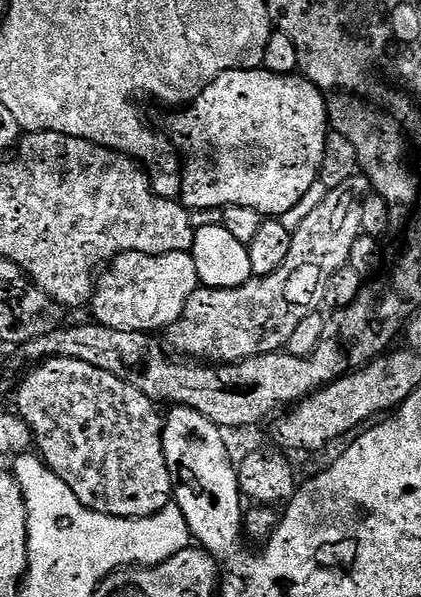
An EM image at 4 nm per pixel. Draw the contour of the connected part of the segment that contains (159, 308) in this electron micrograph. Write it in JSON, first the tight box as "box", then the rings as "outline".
{"box":[89,251,201,332],"outline":[[[190,251],[164,255],[125,253],[111,260],[107,270],[98,276],[89,311],[95,314],[92,315],[94,322],[109,329],[162,332],[179,320],[189,299],[201,286]]]}

